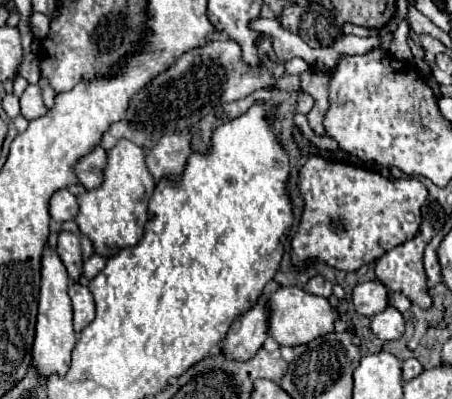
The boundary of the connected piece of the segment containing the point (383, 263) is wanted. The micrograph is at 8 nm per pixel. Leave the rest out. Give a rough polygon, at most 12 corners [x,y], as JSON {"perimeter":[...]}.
{"perimeter":[[405,244],[375,262],[375,276],[421,308],[431,306],[423,260]]}

